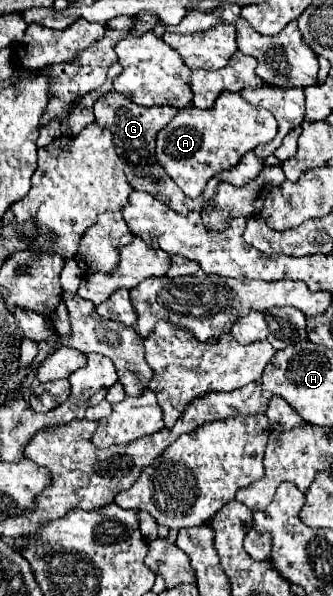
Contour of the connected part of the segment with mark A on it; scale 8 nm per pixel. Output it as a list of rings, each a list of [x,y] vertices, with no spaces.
[[[223,91],[211,109],[203,111],[197,107],[185,107],[173,117],[173,121],[167,127],[163,127],[159,131],[159,135],[157,135],[157,161],[161,163],[161,167],[167,171],[167,175],[181,187],[181,191],[187,197],[199,197],[199,193],[203,191],[203,187],[211,175],[233,167],[241,159],[243,153],[253,151],[259,143],[271,141],[275,135],[277,135],[277,121],[273,119],[273,115],[269,111],[251,107],[249,103],[245,103],[245,99],[239,93]]]

